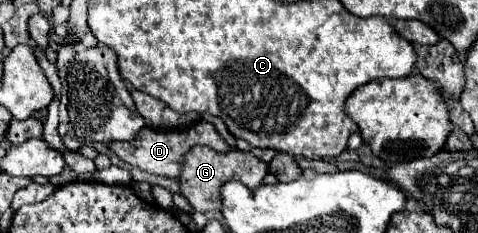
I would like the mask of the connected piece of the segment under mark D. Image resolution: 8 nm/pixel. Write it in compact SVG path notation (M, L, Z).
M199 121L197 125L183 129L183 131L157 131L143 127L133 141L113 141L109 147L115 151L119 159L123 159L129 165L135 165L147 173L153 175L163 175L163 177L179 177L181 175L181 165L185 155L195 147L195 145L207 145L215 151L229 151L231 147L227 141L217 133L215 125L209 121Z

